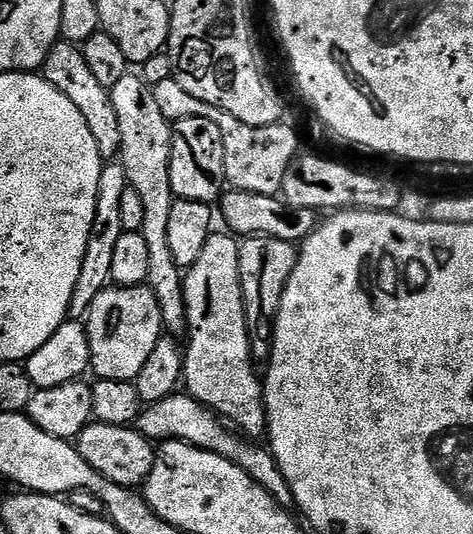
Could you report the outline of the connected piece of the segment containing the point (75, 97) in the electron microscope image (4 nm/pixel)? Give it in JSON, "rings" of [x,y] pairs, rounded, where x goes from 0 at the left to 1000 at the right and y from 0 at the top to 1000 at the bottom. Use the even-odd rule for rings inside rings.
{"rings":[[[125,73],[101,96],[93,110],[85,142],[118,170],[135,170],[152,193],[161,193],[161,202],[169,206],[169,215],[178,215],[195,253],[203,258],[203,277],[209,279],[218,303],[233,305],[256,288],[258,255],[254,253],[254,221],[245,215],[245,200],[237,200],[233,169],[220,163],[203,148],[203,139],[186,127],[186,110],[178,110],[171,90],[154,77]]]}

